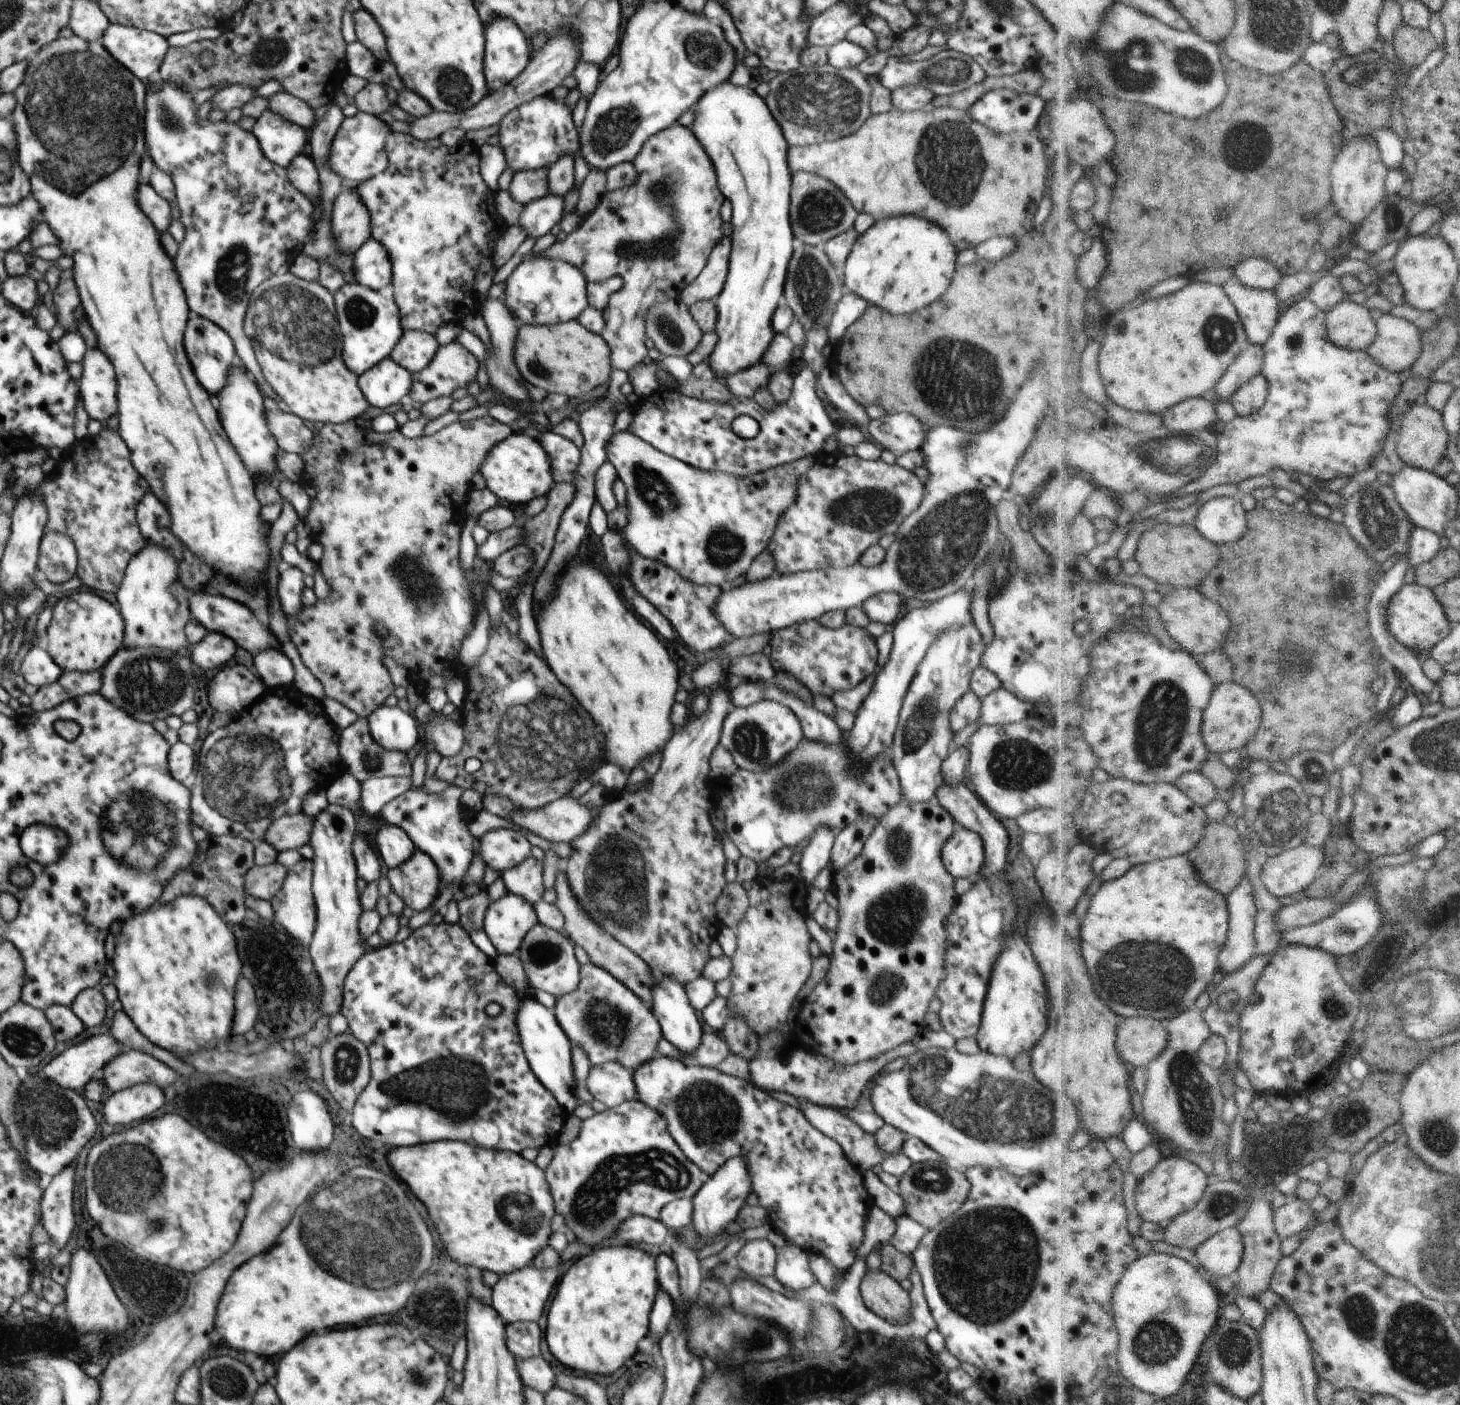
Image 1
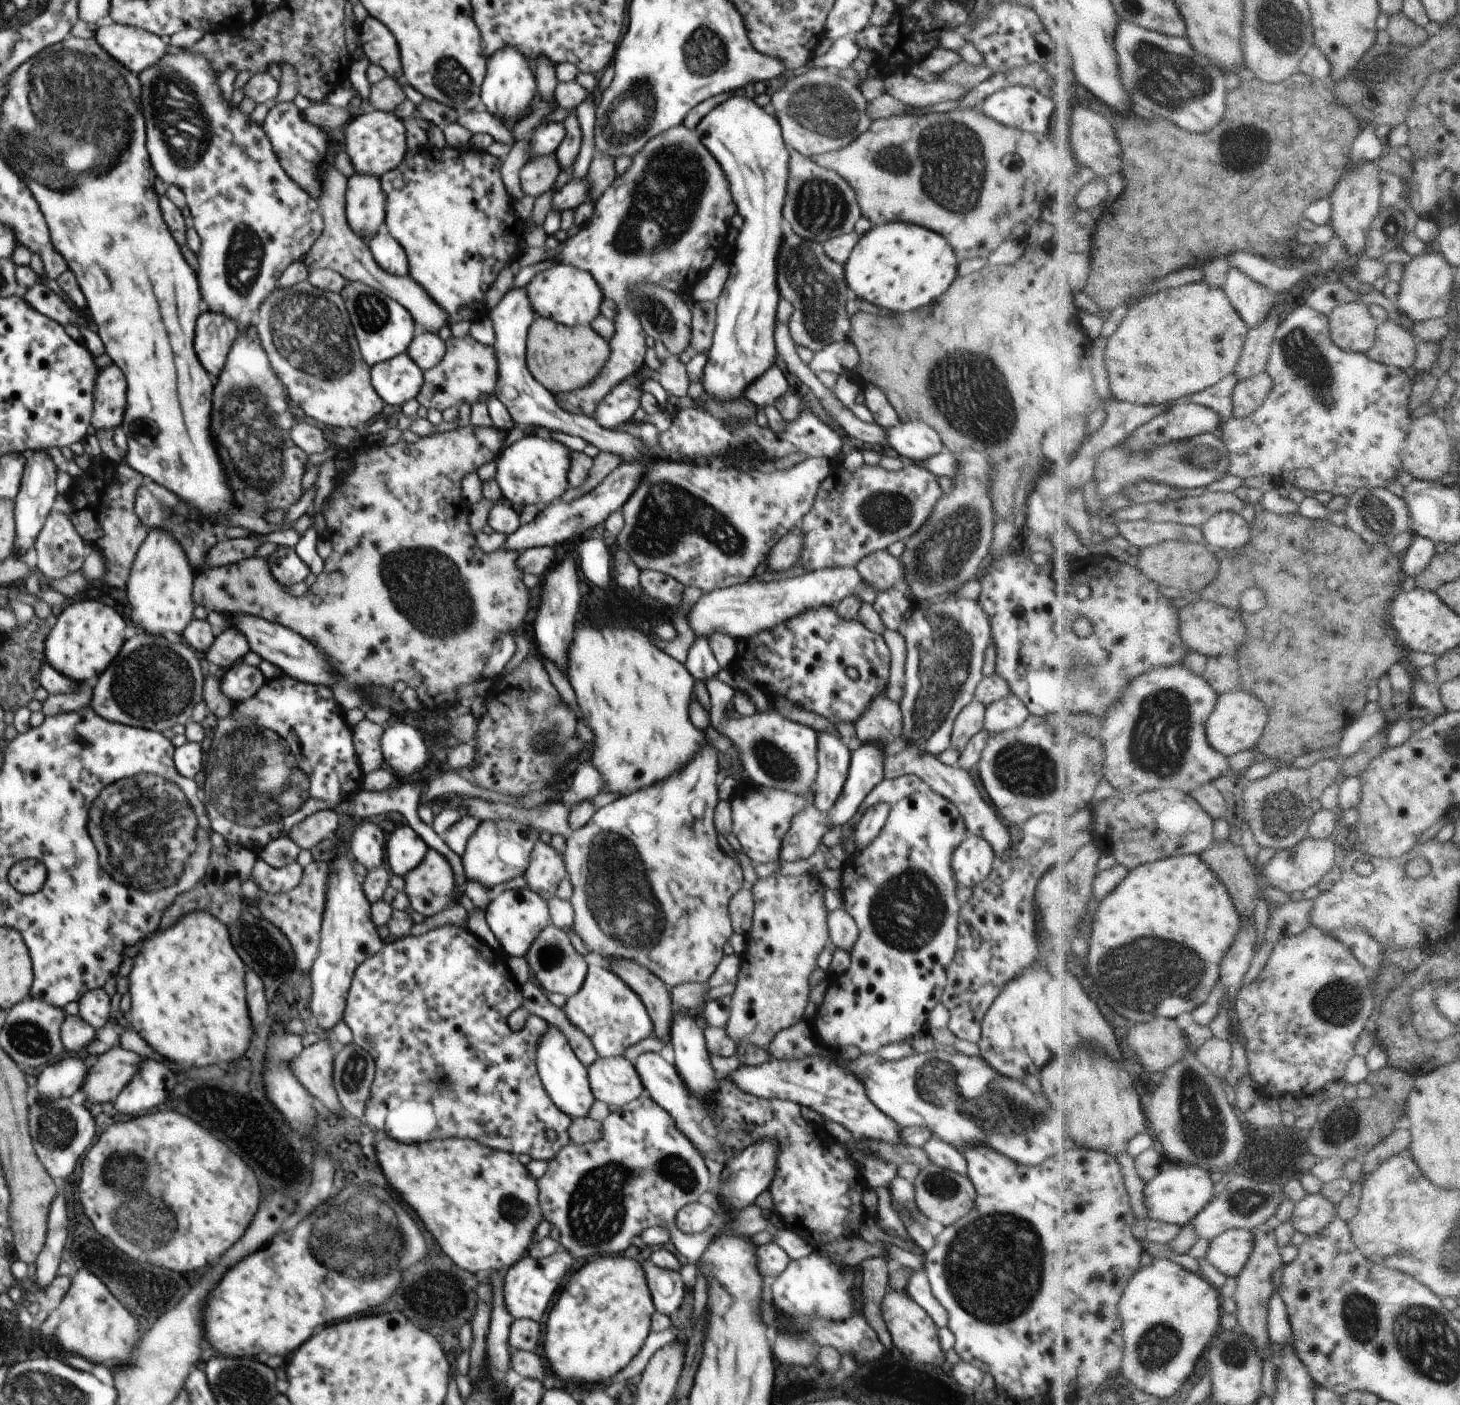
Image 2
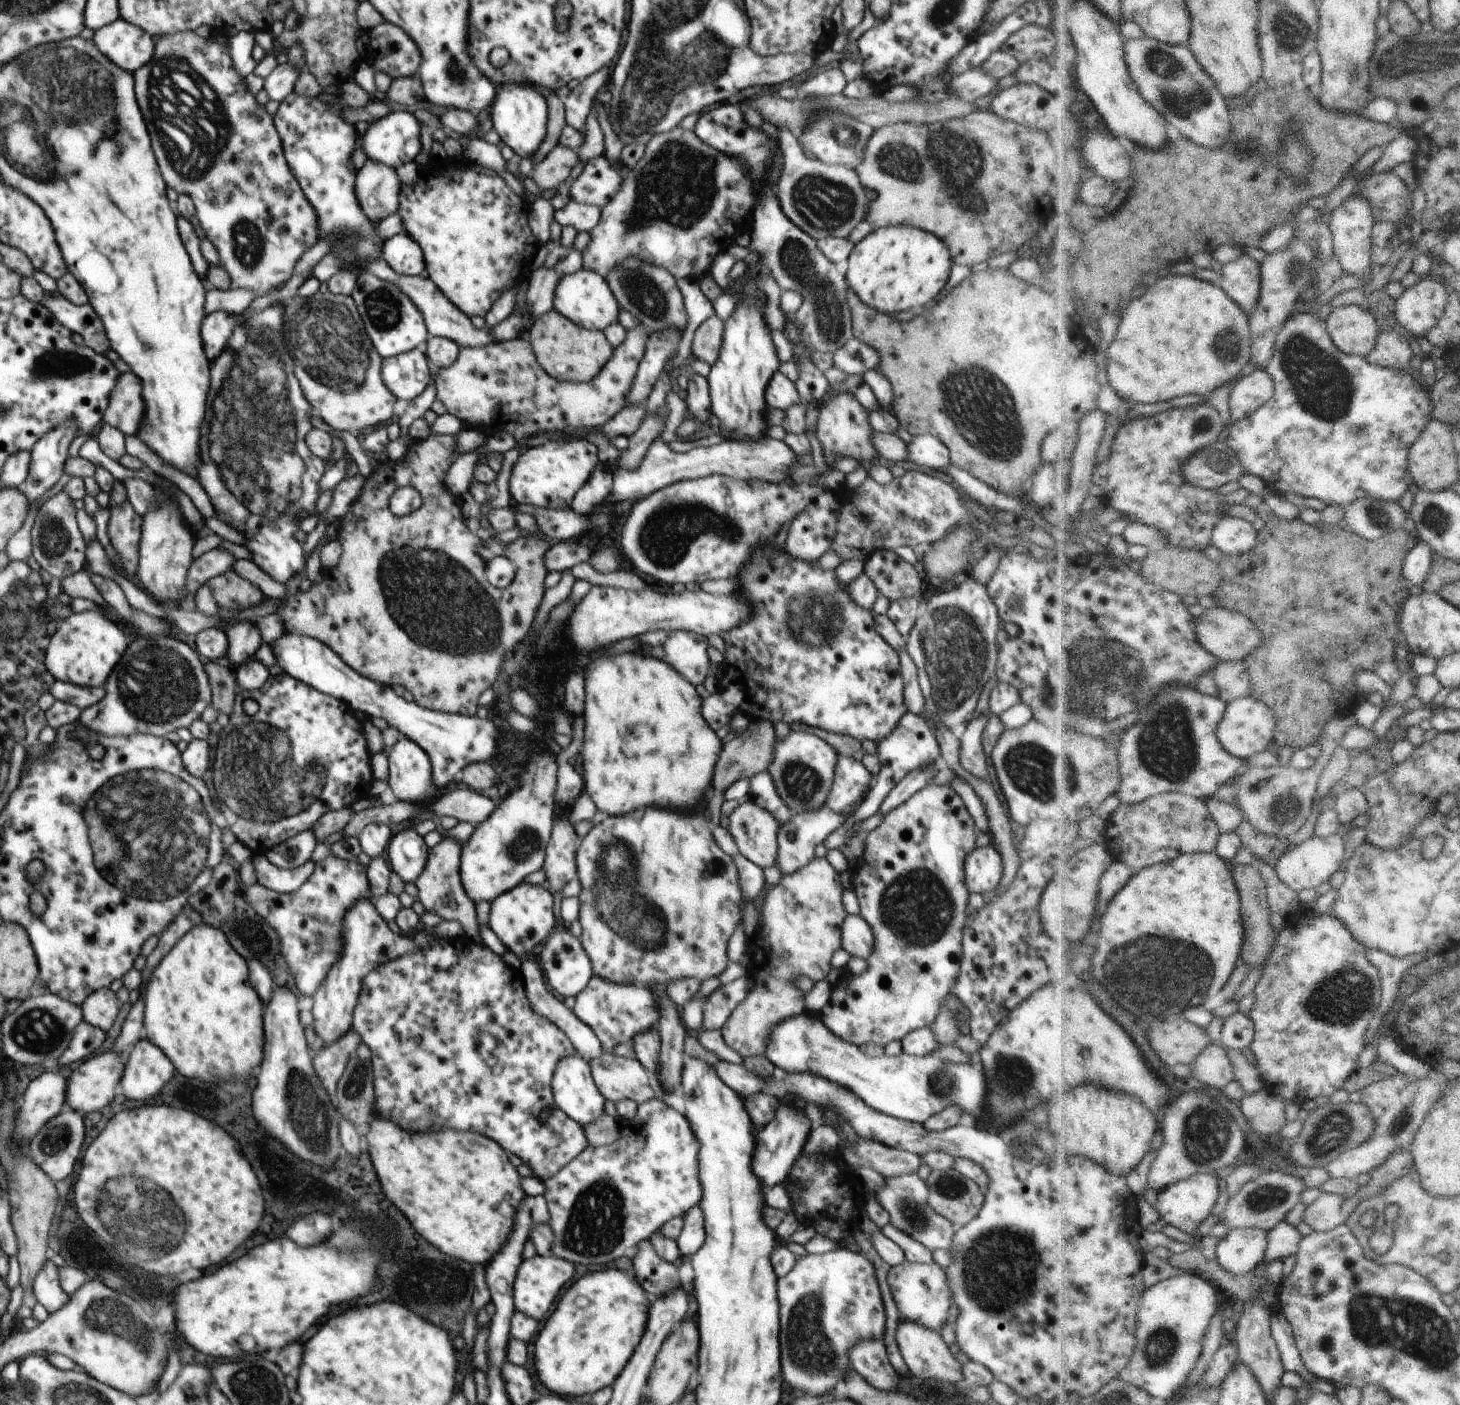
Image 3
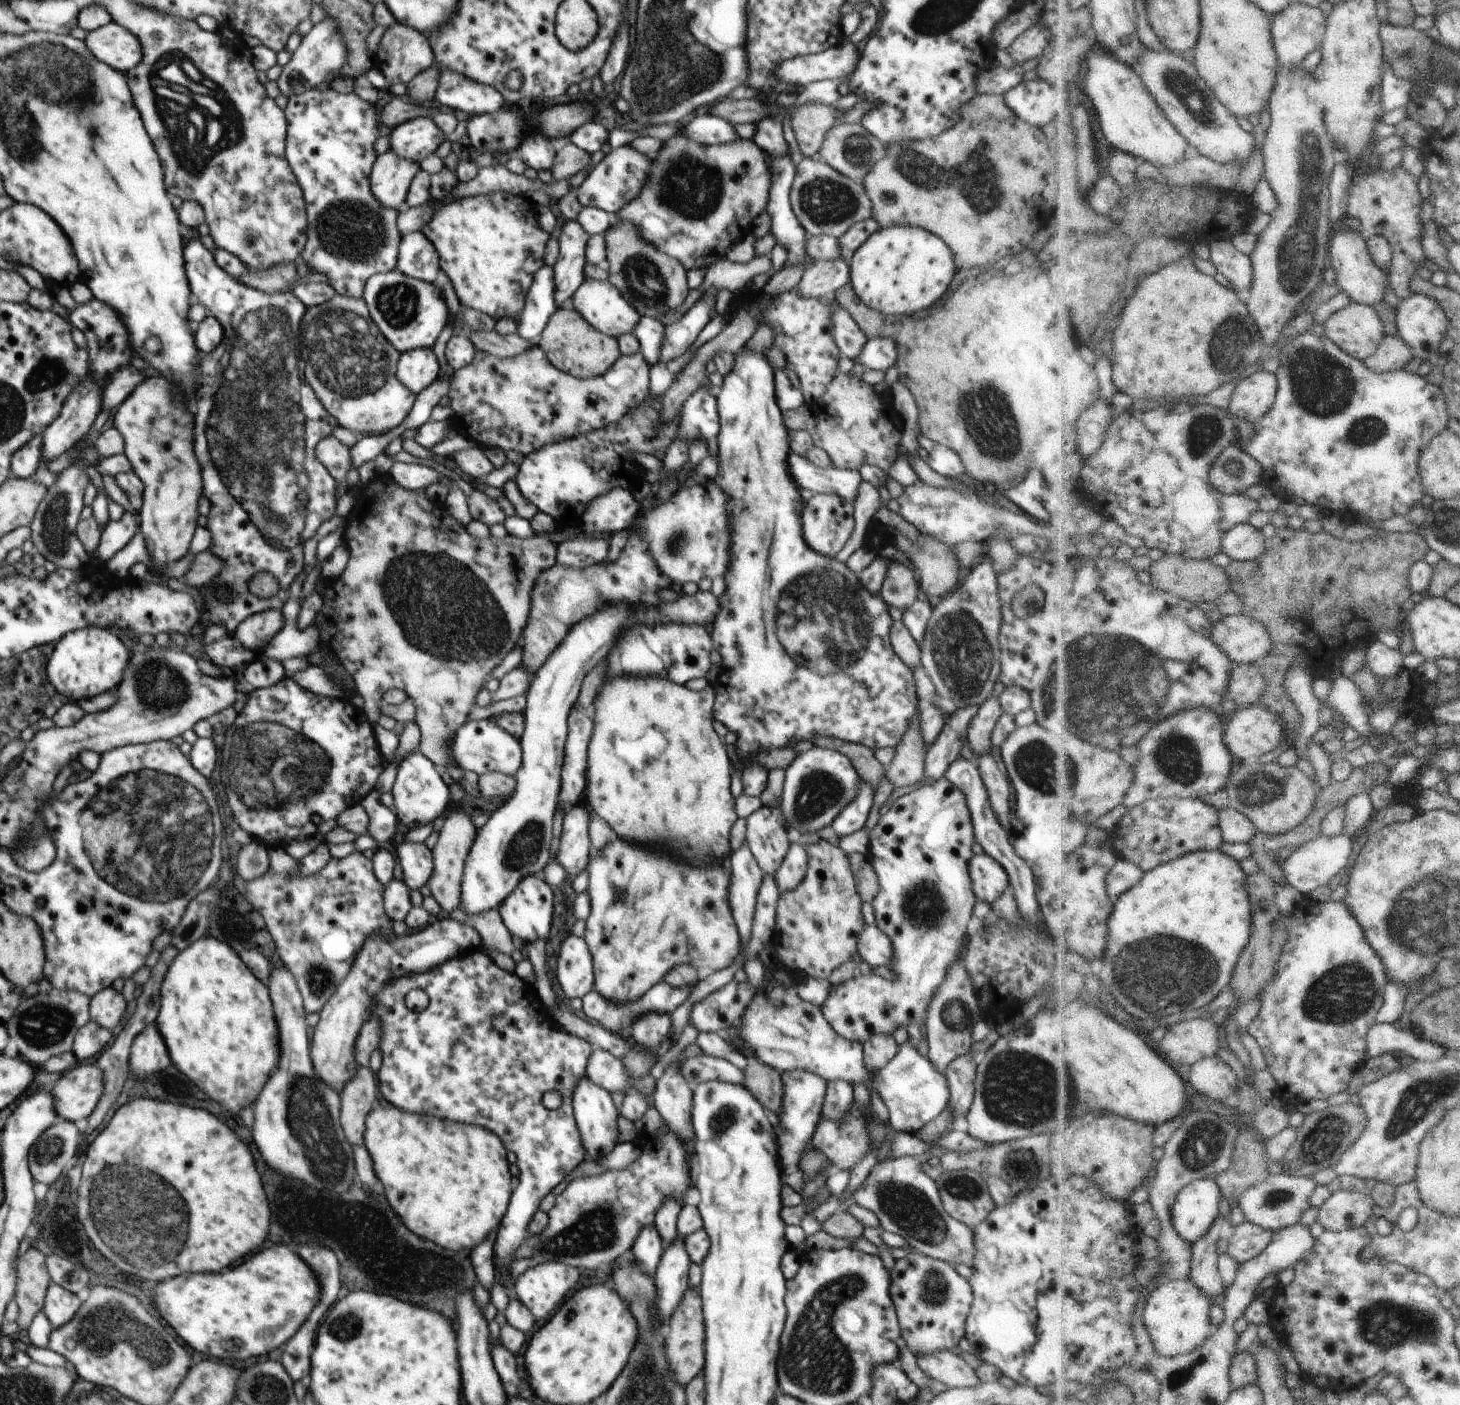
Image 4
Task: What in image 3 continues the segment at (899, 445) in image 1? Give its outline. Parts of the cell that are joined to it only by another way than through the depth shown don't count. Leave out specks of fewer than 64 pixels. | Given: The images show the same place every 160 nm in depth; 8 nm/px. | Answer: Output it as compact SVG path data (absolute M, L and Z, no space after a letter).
M920 434L907 444L909 460L932 470L945 470L951 465L948 447L933 434Z

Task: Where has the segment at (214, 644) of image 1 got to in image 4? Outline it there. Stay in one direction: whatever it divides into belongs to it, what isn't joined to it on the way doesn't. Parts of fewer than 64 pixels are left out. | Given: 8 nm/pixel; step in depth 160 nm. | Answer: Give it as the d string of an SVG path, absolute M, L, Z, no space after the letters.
M281 610L260 611L239 624L234 638L238 639L247 649L262 651L283 627L284 622Z

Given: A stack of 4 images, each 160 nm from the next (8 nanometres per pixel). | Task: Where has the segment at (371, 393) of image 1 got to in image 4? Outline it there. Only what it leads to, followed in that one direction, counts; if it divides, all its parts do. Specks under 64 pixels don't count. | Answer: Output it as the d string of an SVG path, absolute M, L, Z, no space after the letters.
M432 347L402 353L397 365L397 377L416 394L428 388L439 377L438 372L440 364Z

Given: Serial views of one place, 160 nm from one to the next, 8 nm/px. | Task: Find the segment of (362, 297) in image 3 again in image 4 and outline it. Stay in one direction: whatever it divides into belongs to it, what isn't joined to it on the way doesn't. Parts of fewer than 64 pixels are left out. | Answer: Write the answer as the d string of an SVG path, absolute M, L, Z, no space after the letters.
M398 269L371 276L364 284L363 299L375 326L401 354L434 346L451 316L441 289L434 283L409 277Z

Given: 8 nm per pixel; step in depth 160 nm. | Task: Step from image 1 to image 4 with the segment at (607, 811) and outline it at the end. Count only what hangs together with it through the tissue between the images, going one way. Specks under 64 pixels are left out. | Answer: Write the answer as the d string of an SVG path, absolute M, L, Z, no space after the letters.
M616 837L604 851L591 852L591 859L586 868L589 874L589 892L591 898L591 915L586 921L586 931L584 940L588 945L589 951L592 953L593 968L595 974L595 985L593 989L604 997L604 1000L618 1003L634 1003L640 1000L650 988L655 984L660 983L664 975L675 966L678 965L692 965L698 972L713 973L726 967L729 967L735 958L740 954L741 938L732 916L730 905L728 904L728 887L730 882L730 872L728 871L728 863L722 861L715 861L710 865L694 865L686 866L680 864L676 860L672 860L668 854L662 852L648 852L644 848L638 848L634 844L628 844L625 840Z

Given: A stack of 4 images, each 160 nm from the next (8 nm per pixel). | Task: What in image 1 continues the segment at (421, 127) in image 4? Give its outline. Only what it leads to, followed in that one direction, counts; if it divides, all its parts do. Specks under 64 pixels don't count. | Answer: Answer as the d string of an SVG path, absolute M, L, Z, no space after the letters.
M359 111L353 117L345 117L333 140L329 159L331 167L336 171L336 174L339 174L343 178L345 185L357 186L386 170L389 159L386 139L391 135L391 132L394 131L383 121L383 117L377 117L376 115L362 111Z

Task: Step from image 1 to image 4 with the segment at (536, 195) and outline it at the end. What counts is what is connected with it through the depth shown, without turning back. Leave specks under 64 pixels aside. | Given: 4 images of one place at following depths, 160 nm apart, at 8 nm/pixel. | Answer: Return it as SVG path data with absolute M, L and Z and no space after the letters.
M572 141L564 142L557 147L556 152L550 170L556 181L570 179L574 174L586 169L591 162L589 152L578 148Z

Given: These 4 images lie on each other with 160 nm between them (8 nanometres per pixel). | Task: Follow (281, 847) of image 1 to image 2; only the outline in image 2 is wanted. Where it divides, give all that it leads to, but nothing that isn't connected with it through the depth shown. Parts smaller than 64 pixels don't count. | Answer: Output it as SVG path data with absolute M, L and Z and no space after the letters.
M334 810L318 811L307 816L290 829L289 836L301 849L311 849L321 840L334 835L341 824L341 816Z

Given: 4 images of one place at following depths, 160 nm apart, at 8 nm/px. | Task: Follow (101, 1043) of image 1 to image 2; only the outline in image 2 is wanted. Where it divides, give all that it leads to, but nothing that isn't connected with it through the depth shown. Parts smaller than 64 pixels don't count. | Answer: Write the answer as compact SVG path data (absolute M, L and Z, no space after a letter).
M71 1057L48 1065L38 1076L36 1090L39 1097L46 1101L62 1097L70 1099L83 1085L87 1070L82 1059Z

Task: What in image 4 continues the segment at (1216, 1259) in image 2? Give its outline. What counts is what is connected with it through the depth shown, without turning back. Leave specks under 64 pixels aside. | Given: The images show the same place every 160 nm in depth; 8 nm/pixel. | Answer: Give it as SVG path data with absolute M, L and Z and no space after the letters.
M1246 1220L1236 1228L1234 1236L1228 1241L1231 1246L1228 1253L1243 1265L1266 1251L1273 1243L1276 1233L1275 1230L1268 1230Z

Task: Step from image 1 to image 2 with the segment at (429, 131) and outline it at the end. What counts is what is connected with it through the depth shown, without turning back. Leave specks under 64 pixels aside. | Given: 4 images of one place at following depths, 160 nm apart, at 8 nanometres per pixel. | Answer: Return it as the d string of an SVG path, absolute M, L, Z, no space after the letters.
M481 106L473 111L460 113L456 123L465 126L473 133L488 133L493 136L494 141L509 145L515 143L510 128L505 125L505 122L497 119Z

